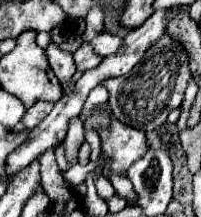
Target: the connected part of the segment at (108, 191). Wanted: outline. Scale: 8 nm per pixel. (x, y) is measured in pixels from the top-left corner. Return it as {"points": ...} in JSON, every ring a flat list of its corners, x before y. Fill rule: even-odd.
{"points":[[99,177,99,179,95,181,95,187,97,187,97,193,99,193,99,197,101,197,103,201,109,201,109,199,115,195,113,185,111,185,105,177]]}

